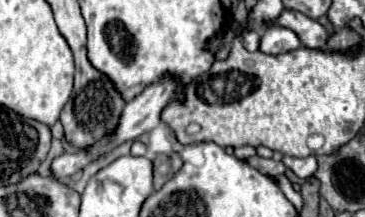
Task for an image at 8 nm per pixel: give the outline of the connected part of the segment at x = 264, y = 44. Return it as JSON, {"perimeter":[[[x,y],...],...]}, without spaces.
{"perimeter":[[[269,27],[267,31],[263,31],[261,35],[261,43],[259,43],[259,51],[269,53],[269,55],[279,55],[279,53],[289,53],[301,47],[299,37],[285,27]]]}

